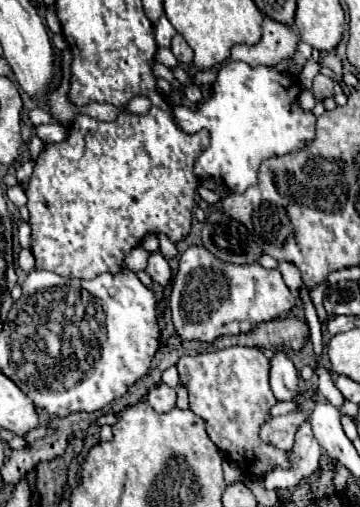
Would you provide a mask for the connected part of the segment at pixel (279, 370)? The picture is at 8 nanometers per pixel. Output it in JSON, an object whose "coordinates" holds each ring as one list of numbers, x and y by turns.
{"coordinates":[[275,352,269,360,269,378,271,378,271,390,277,396,277,400,291,400,299,392,299,374,295,364,285,352]]}

